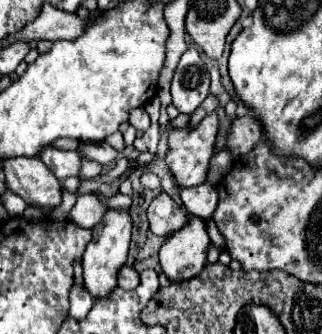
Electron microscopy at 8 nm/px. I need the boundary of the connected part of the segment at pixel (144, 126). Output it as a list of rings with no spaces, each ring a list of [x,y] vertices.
[[[134,108],[132,112],[130,112],[130,120],[128,120],[136,130],[140,130],[140,132],[144,132],[144,130],[148,130],[148,126],[150,126],[150,116],[148,116],[148,112],[144,110],[144,108]]]

